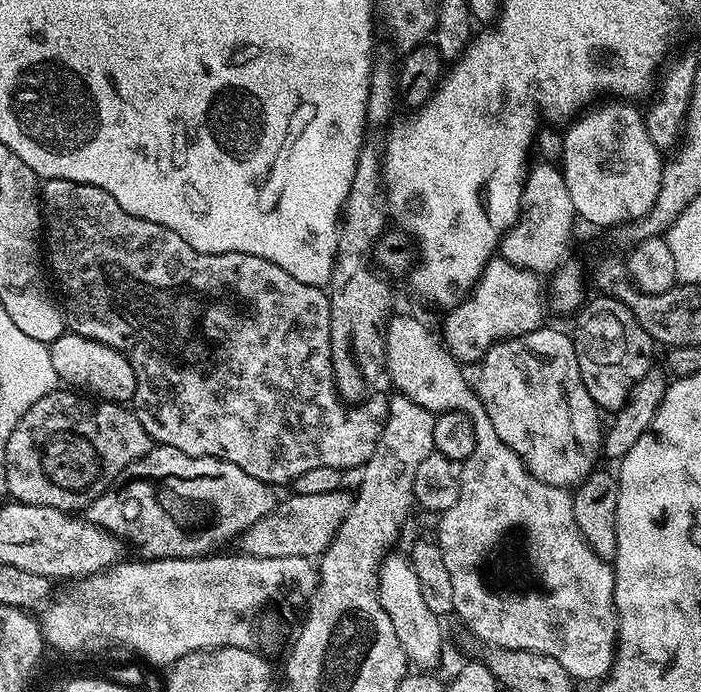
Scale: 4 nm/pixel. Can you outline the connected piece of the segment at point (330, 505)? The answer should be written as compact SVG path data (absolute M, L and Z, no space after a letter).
M339 488L324 494L289 494L281 504L279 501L238 537L239 551L245 556L258 558L319 557L334 538L337 526L344 521L352 505L353 497L343 492Z

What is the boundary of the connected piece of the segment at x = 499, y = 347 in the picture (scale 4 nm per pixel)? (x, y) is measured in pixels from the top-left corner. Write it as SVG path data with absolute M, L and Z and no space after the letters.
M545 326L513 336L511 340L502 340L479 361L479 368L480 381L475 381L474 387L490 418L490 426L494 426L498 438L502 438L502 442L524 460L524 465L538 479L552 486L571 489L593 472L597 467L596 459L602 456L602 412L582 382L576 345L569 333L567 336L556 328Z

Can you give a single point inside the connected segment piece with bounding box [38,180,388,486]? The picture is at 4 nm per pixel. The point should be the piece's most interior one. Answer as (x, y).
(231, 355)

